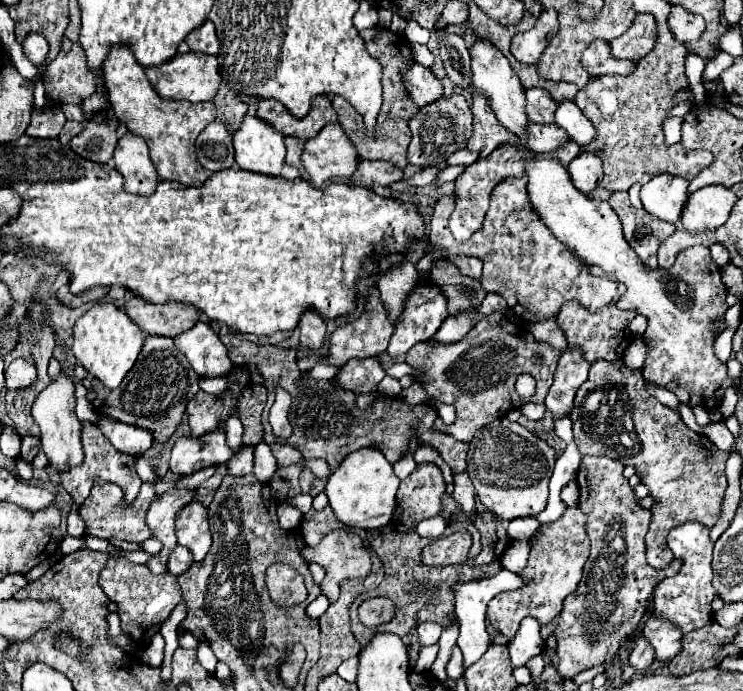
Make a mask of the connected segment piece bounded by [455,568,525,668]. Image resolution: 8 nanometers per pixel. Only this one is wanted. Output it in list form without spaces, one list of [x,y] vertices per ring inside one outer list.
[[[501,570],[497,576],[491,576],[491,578],[483,578],[483,580],[477,580],[477,582],[459,582],[459,586],[455,586],[455,614],[457,614],[457,620],[461,624],[461,632],[459,632],[459,638],[457,638],[457,644],[463,652],[463,658],[465,658],[465,668],[469,668],[469,664],[475,664],[489,648],[489,634],[487,634],[487,624],[485,624],[485,610],[487,610],[487,604],[493,600],[493,596],[497,596],[499,592],[505,592],[505,590],[517,590],[521,588],[525,582],[509,572],[509,570]]]

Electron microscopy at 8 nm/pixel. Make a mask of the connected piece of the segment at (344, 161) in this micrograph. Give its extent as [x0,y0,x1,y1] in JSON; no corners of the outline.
[303,122,357,186]

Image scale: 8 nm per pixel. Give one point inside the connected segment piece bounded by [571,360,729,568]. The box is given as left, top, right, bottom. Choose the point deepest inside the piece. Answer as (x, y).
(613, 415)

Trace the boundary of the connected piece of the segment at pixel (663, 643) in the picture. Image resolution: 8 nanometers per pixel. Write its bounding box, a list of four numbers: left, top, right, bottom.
[643,616,681,660]

